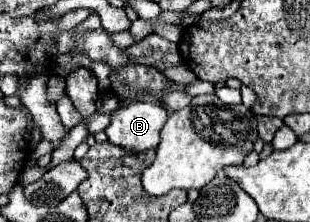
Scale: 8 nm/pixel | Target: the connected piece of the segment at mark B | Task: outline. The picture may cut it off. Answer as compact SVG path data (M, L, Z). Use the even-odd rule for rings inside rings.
M132 102L110 114L106 136L112 144L132 152L150 150L158 146L160 130L166 124L166 118L166 110L158 104Z

